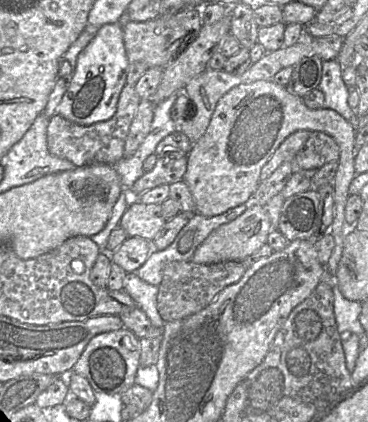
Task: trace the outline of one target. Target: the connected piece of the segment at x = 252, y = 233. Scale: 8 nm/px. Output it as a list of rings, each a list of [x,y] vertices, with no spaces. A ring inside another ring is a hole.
[[[253,205],[234,220],[220,225],[199,245],[191,261],[197,264],[215,264],[224,261],[243,261],[267,243],[271,222],[264,206]]]

